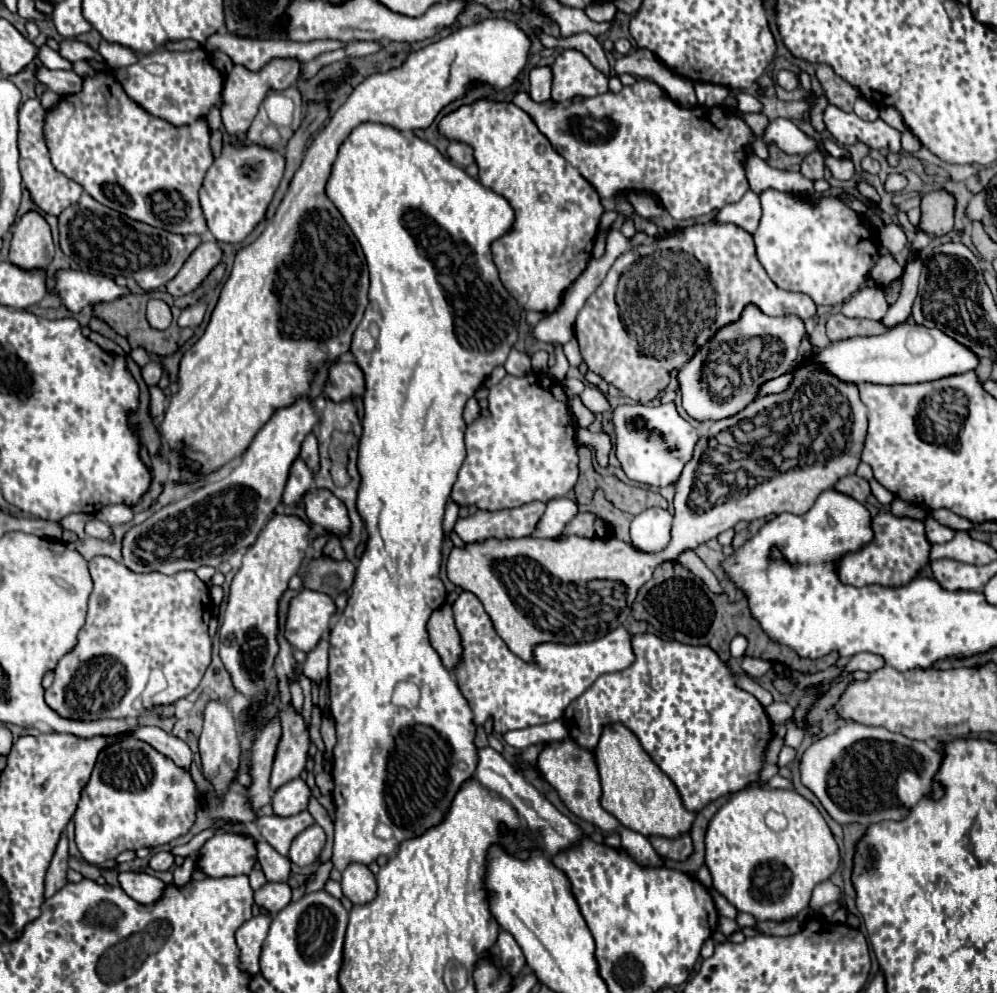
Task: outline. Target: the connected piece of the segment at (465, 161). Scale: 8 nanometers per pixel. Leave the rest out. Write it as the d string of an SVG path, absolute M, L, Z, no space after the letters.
M453 140L451 144L449 144L449 148L447 148L447 154L449 154L449 158L457 164L457 166L469 166L469 164L473 164L473 148L469 146L469 144L463 144L463 142L457 142L457 140Z

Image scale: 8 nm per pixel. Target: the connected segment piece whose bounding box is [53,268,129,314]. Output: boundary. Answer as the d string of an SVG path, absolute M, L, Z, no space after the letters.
M73 268L55 272L53 292L67 306L67 310L75 314L81 312L85 306L93 306L99 302L113 302L129 294L127 288L117 286L111 278Z

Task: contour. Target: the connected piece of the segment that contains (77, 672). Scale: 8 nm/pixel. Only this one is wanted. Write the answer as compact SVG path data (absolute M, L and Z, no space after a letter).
M95 556L89 562L89 572L93 578L93 592L89 598L89 614L87 614L87 622L79 632L79 644L77 648L69 654L63 656L55 668L55 680L51 684L51 688L45 690L45 702L61 716L71 718L71 720L103 720L103 718L139 718L143 712L151 712L157 710L161 706L169 706L175 704L177 700L189 696L201 682L205 670L211 664L211 636L207 632L209 628L209 620L211 620L211 598L209 598L209 590L205 586L205 582L201 582L195 572L177 572L173 576L161 574L161 572L149 572L149 574L137 574L133 570L129 570L123 562L117 562L113 558L107 556Z

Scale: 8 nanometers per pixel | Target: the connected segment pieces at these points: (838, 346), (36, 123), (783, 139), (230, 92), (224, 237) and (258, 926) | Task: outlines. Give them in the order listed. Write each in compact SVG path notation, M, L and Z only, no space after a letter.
M899 324L895 328L889 328L881 336L855 336L839 342L831 342L825 348L813 350L811 354L795 360L793 368L773 380L767 380L759 386L757 398L767 394L779 394L785 392L793 382L793 370L801 368L803 364L815 364L821 368L821 372L831 374L847 384L919 384L929 380L939 380L955 374L971 372L979 366L979 358L975 352L971 352L967 346L959 344L957 340L949 338L939 328L925 328L925 326L911 326L911 324Z
M31 98L27 100L19 109L18 122L18 148L19 148L19 168L21 168L21 176L23 176L23 186L29 190L31 202L49 216L59 216L65 208L73 206L81 192L83 186L77 184L75 180L67 178L65 174L57 172L55 166L49 160L49 148L43 136L43 126L45 126L45 114L47 110L41 106L39 98Z
M777 118L769 122L765 134L761 138L757 136L751 148L759 158L767 160L767 150L771 144L779 146L779 150L785 154L799 154L799 156L807 156L819 148L813 138L809 138L797 124L785 118Z
M271 60L261 72L249 72L243 66L235 66L227 74L225 92L223 92L225 108L221 108L221 118L223 118L223 126L225 126L227 134L233 138L243 136L249 130L249 126L257 114L257 108L263 102L263 98L267 96L267 92L269 90L285 90L289 86L295 86L299 68L301 68L301 64L297 60Z
M241 142L223 146L223 154L215 158L199 192L203 216L207 220L211 234L219 242L229 244L245 240L253 232L253 228L263 220L265 210L281 182L283 170L285 158L275 150L261 146L243 148Z
M259 914L251 920L247 920L237 932L237 948L239 948L239 966L243 972L255 976L259 974L259 954L261 954L261 944L267 936L271 918L265 914Z

